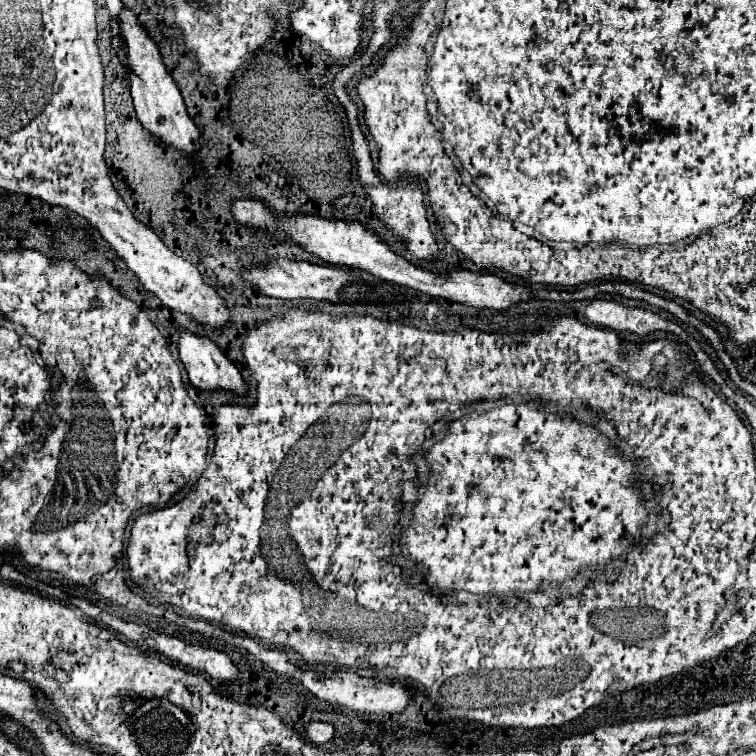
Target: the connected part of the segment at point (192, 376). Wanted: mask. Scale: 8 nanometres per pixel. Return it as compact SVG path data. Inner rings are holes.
M184 331L178 343L178 351L192 387L200 391L224 389L236 395L248 393L248 385L244 383L236 365L228 361L210 339Z

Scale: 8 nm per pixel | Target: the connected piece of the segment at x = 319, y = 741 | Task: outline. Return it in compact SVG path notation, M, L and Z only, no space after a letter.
M308 723L306 725L306 737L314 745L324 745L332 739L334 727L330 723Z

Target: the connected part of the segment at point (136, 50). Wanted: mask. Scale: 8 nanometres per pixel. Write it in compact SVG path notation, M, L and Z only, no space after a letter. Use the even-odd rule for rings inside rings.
M124 7L120 11L120 21L112 21L110 23L112 29L112 47L120 59L120 63L130 71L128 79L130 79L130 95L134 101L134 109L138 119L142 121L142 125L154 133L154 137L158 137L160 141L178 147L184 153L194 153L200 149L198 139L200 139L200 131L194 125L194 121L188 117L180 89L176 87L172 75L166 71L158 45L152 41L152 37L148 37L148 33L144 33L144 27L136 21L136 15Z

